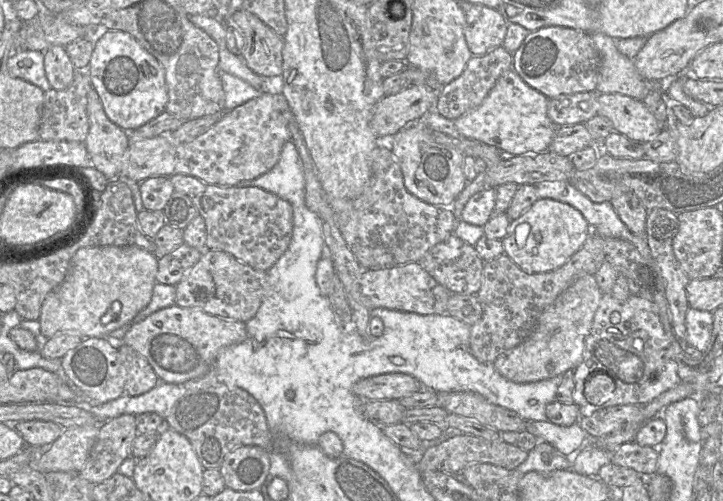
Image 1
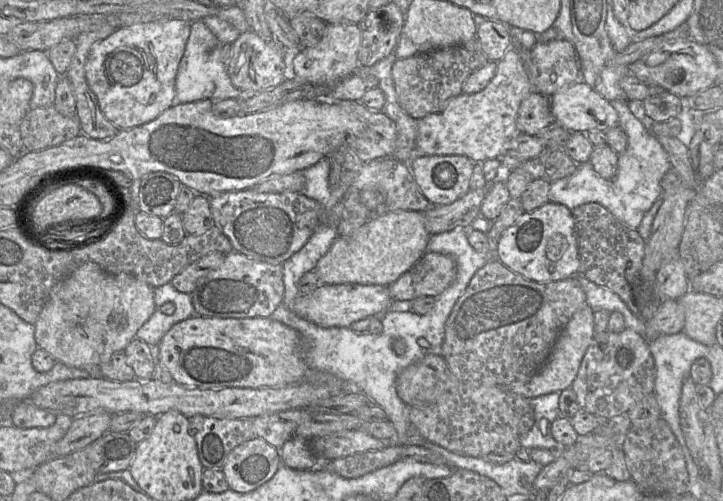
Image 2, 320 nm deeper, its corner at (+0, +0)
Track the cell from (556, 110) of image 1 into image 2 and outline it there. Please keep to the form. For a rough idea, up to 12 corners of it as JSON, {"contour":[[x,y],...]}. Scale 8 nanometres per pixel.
{"contour":[[533,91],[520,104],[516,125],[538,135],[555,124],[551,100]]}

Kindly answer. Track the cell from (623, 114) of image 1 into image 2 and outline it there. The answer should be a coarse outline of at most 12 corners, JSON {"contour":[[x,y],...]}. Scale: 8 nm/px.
{"contour":[[579,80],[549,97],[571,133],[619,125],[610,102]]}

